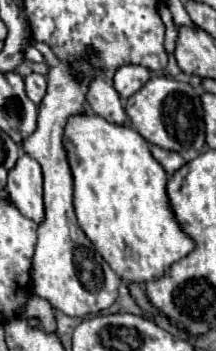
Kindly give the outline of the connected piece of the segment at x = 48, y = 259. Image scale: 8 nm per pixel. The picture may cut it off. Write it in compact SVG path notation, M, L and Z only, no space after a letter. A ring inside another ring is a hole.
M30 39L30 45L36 47L46 63L50 65L50 81L48 93L42 99L38 109L38 129L24 141L22 149L34 157L44 173L44 207L46 219L38 225L38 243L32 258L32 292L52 303L54 309L60 309L72 317L84 317L90 313L98 313L108 309L116 297L120 287L120 277L110 269L110 265L102 259L102 255L94 249L92 241L78 227L74 207L72 207L72 175L66 159L66 151L62 147L62 135L66 119L74 113L84 111L84 95L90 77L96 75L88 61L80 63L64 63L60 61L46 43L38 43ZM84 71L86 81L76 81L74 73Z

